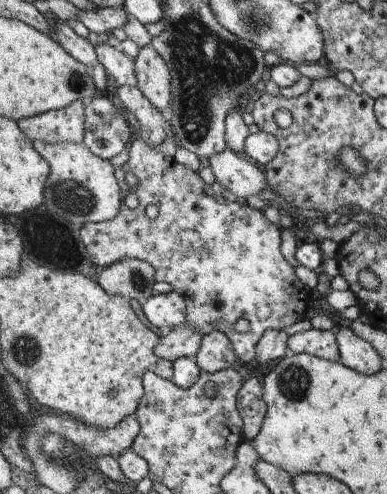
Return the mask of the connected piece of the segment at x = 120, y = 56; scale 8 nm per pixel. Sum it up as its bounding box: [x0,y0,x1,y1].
[95,41,137,85]

